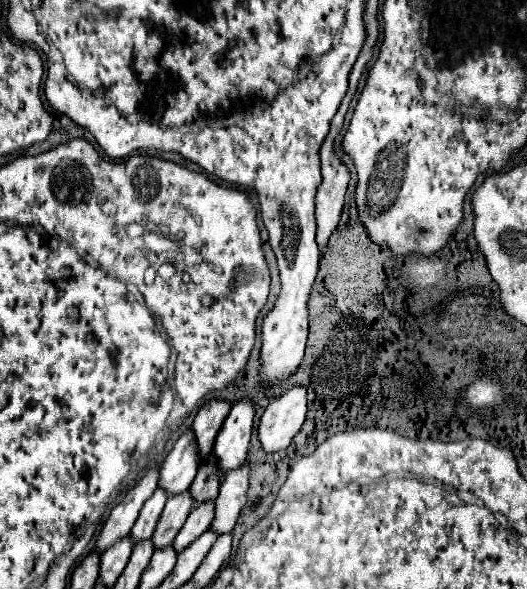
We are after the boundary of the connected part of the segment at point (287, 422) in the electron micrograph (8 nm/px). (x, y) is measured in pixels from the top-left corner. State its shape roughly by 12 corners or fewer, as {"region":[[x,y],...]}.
{"region":[[297,386],[269,402],[257,436],[267,454],[301,430],[307,392]]}

